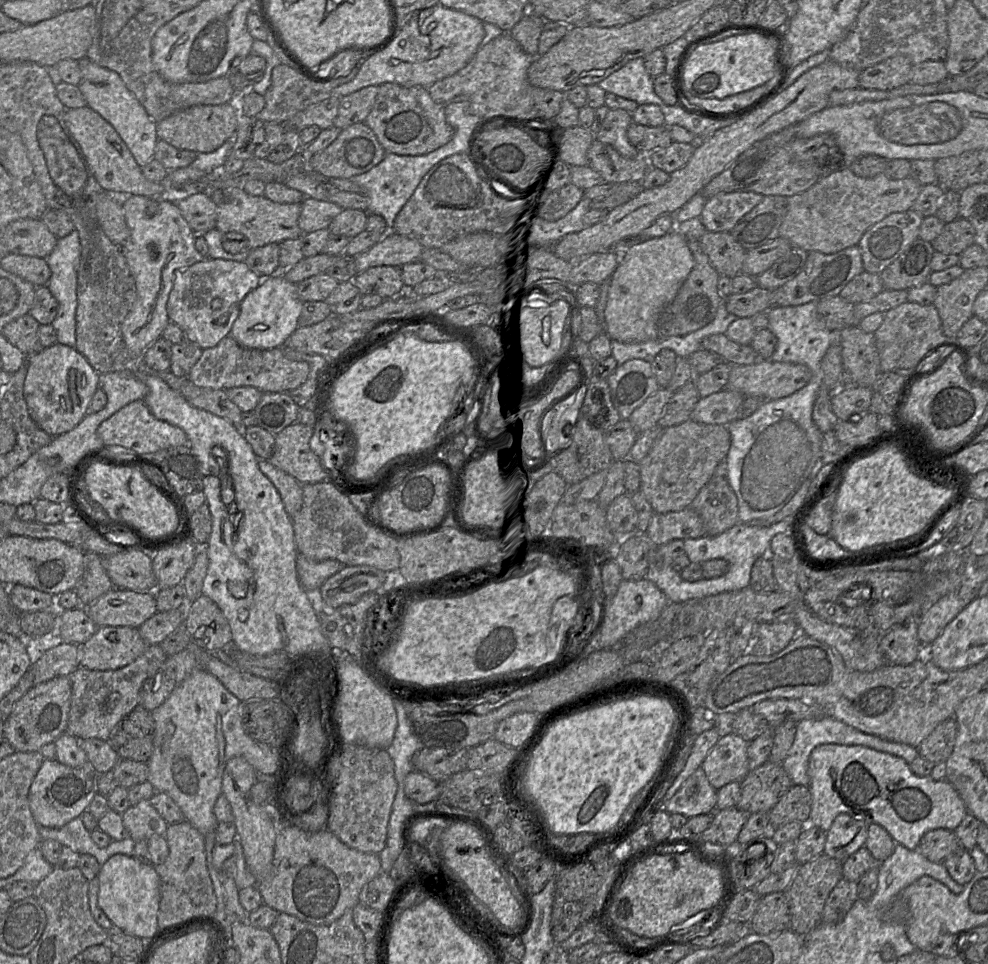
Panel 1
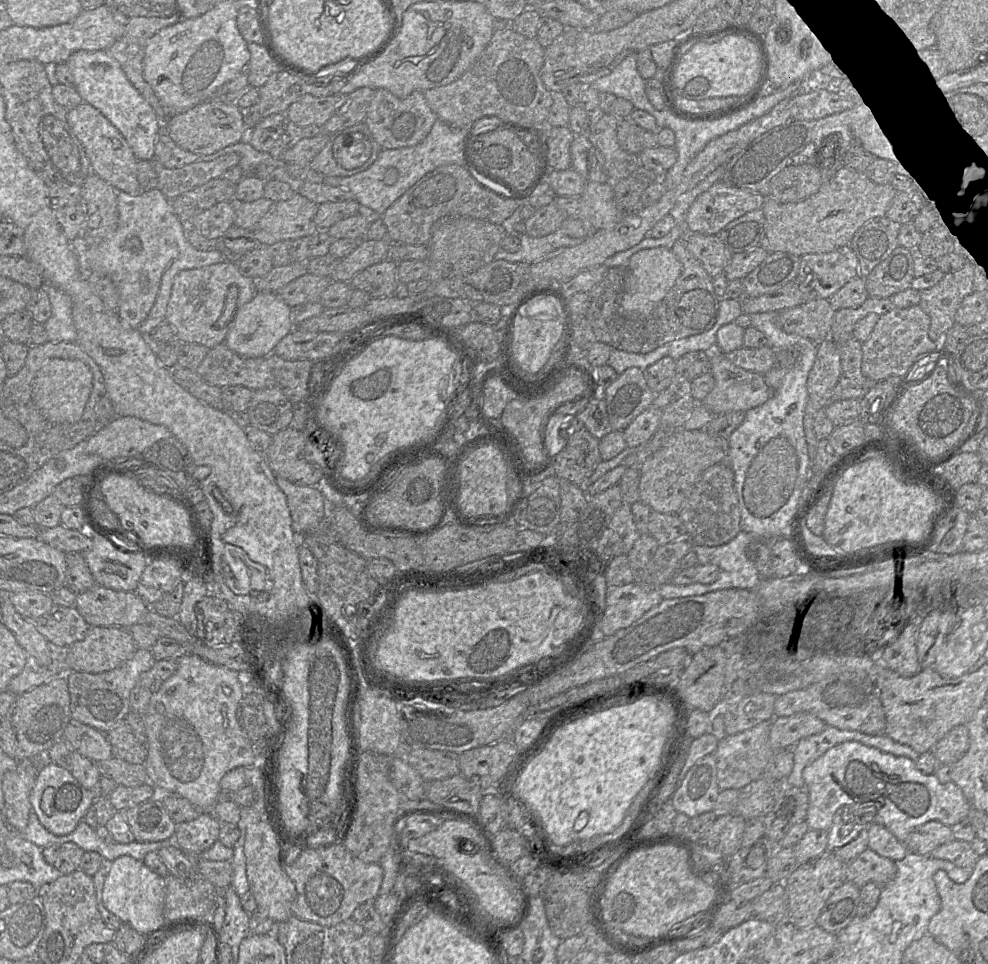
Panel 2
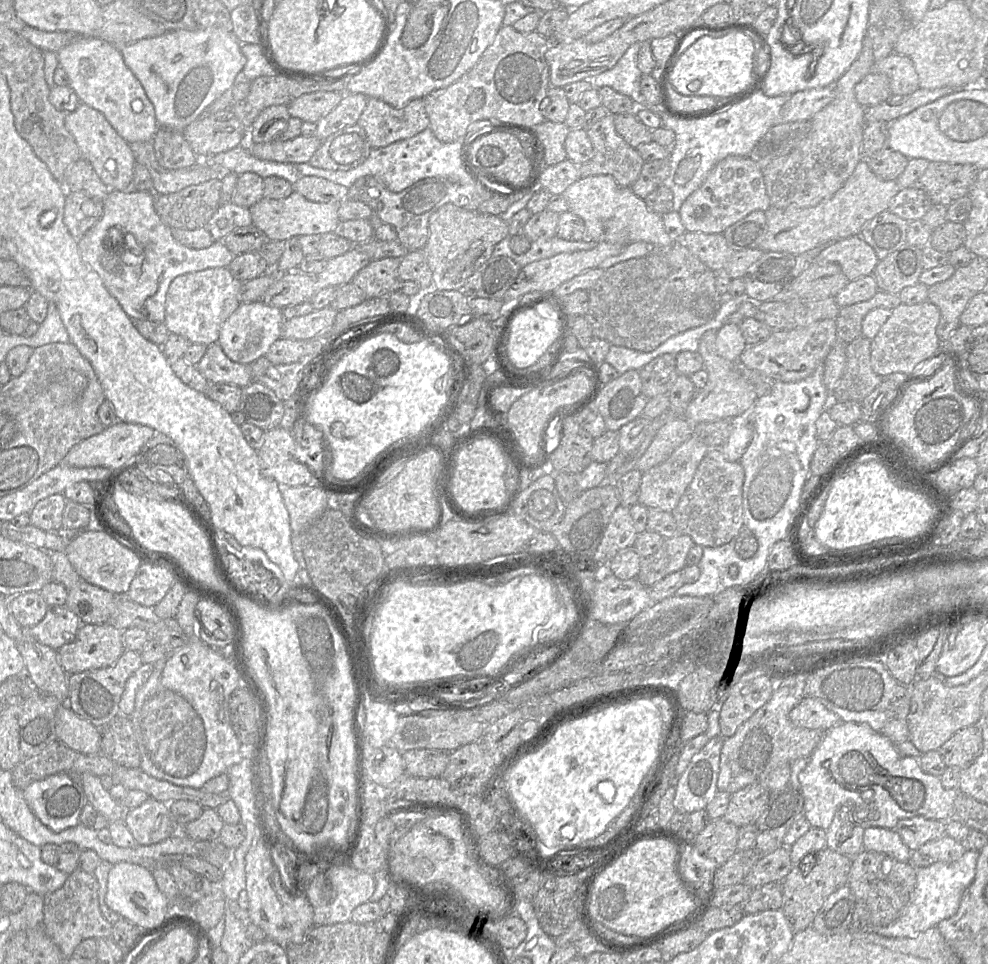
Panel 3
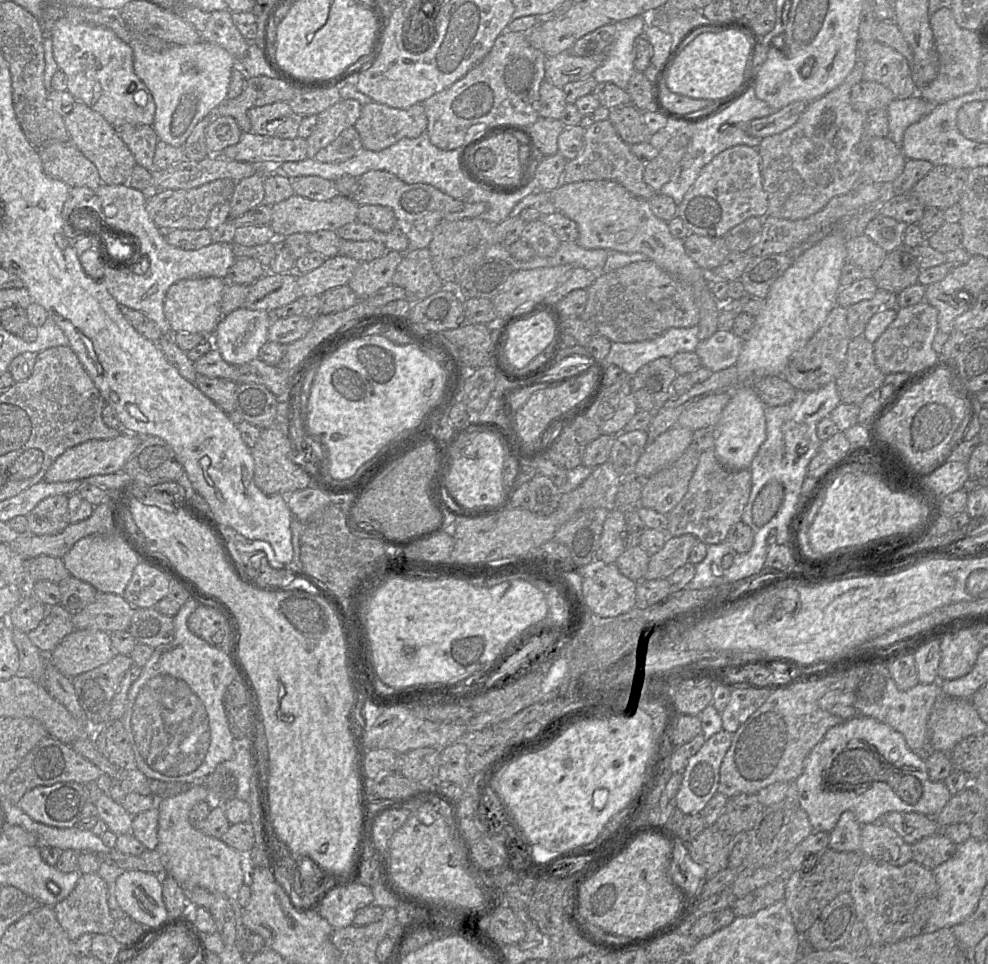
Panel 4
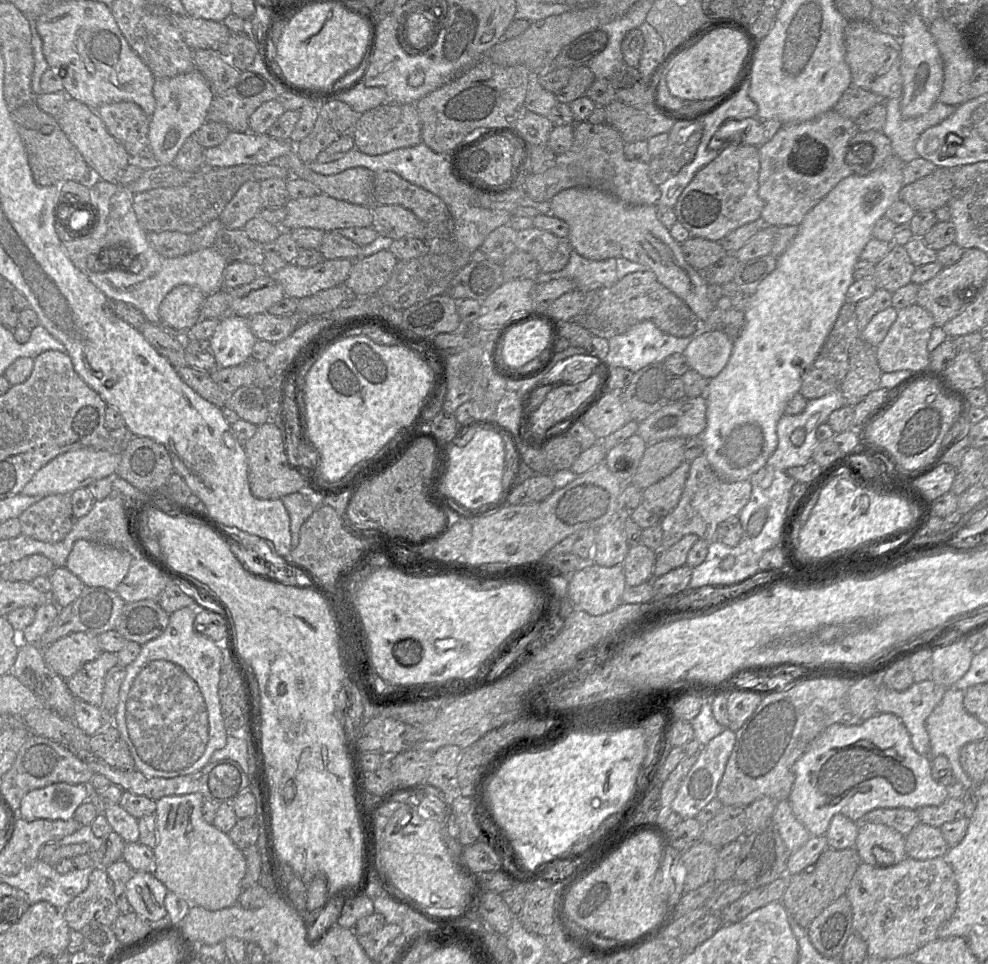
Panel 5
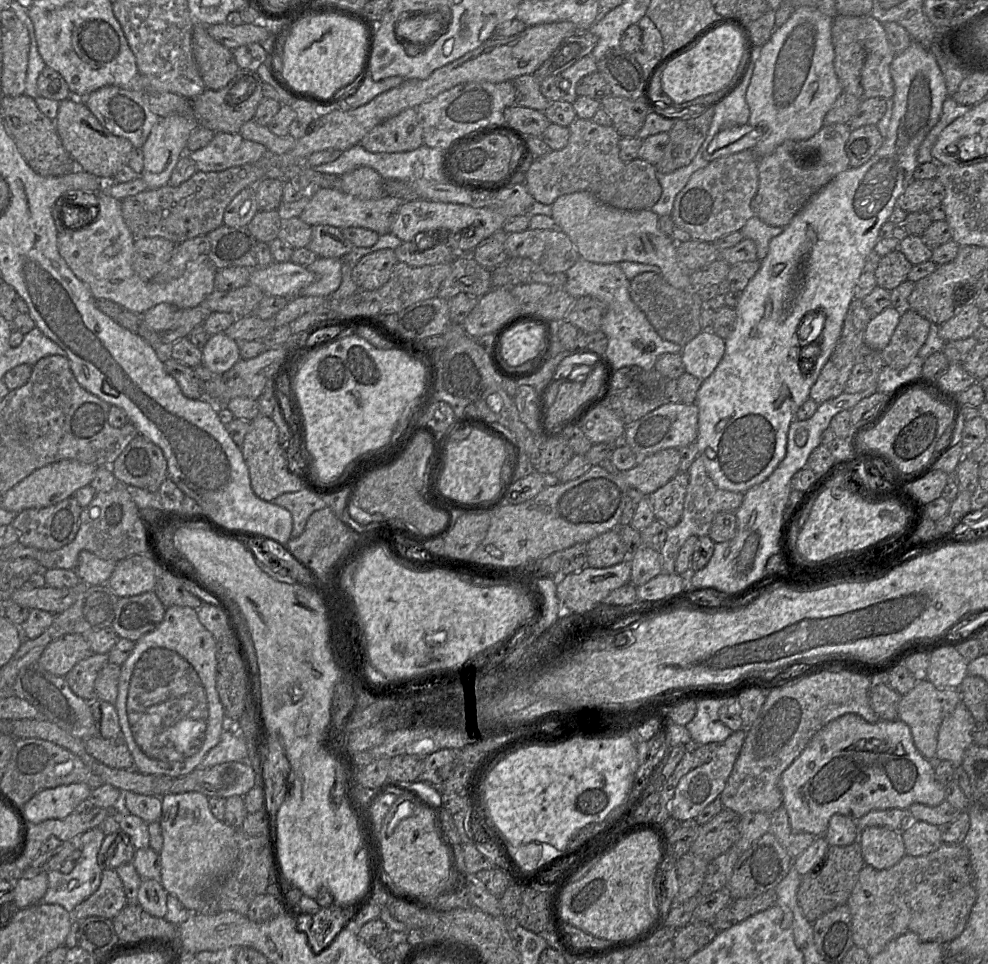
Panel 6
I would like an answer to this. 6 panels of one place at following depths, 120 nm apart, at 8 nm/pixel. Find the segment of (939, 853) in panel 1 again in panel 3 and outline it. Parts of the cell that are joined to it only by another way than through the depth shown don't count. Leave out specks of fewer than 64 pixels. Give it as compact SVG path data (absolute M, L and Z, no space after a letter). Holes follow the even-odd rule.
M924 817L900 820L895 831L911 851L919 849L925 843L946 835L946 822Z

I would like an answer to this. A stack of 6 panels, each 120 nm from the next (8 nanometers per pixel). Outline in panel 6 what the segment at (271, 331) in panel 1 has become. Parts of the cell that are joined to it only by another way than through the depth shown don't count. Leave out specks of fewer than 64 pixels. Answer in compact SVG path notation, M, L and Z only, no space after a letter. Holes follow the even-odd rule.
M225 332L211 335L201 350L202 365L211 372L222 375L241 359L239 346L240 343Z

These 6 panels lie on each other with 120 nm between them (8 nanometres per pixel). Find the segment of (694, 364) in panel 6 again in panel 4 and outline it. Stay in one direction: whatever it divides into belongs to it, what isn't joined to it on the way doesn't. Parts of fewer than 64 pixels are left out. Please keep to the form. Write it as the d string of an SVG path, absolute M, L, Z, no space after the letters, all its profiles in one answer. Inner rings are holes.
M717 330L709 339L699 341L695 353L702 366L712 373L735 366L744 341L732 331Z

